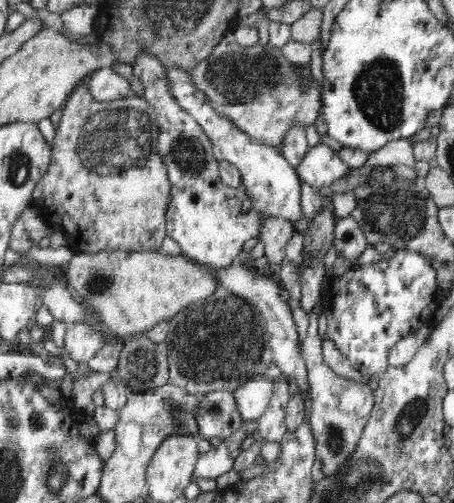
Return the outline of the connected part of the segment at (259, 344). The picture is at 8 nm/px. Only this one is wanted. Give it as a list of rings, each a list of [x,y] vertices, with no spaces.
[[[219,287],[213,296],[181,309],[171,317],[169,322],[170,329],[165,342],[169,364],[167,382],[183,388],[187,394],[203,395],[209,391],[214,392],[219,389],[219,385],[223,391],[232,392],[237,387],[237,383],[233,381],[246,382],[256,376],[263,376],[265,369],[273,362],[267,326],[261,313],[247,299],[236,296],[227,289]]]

